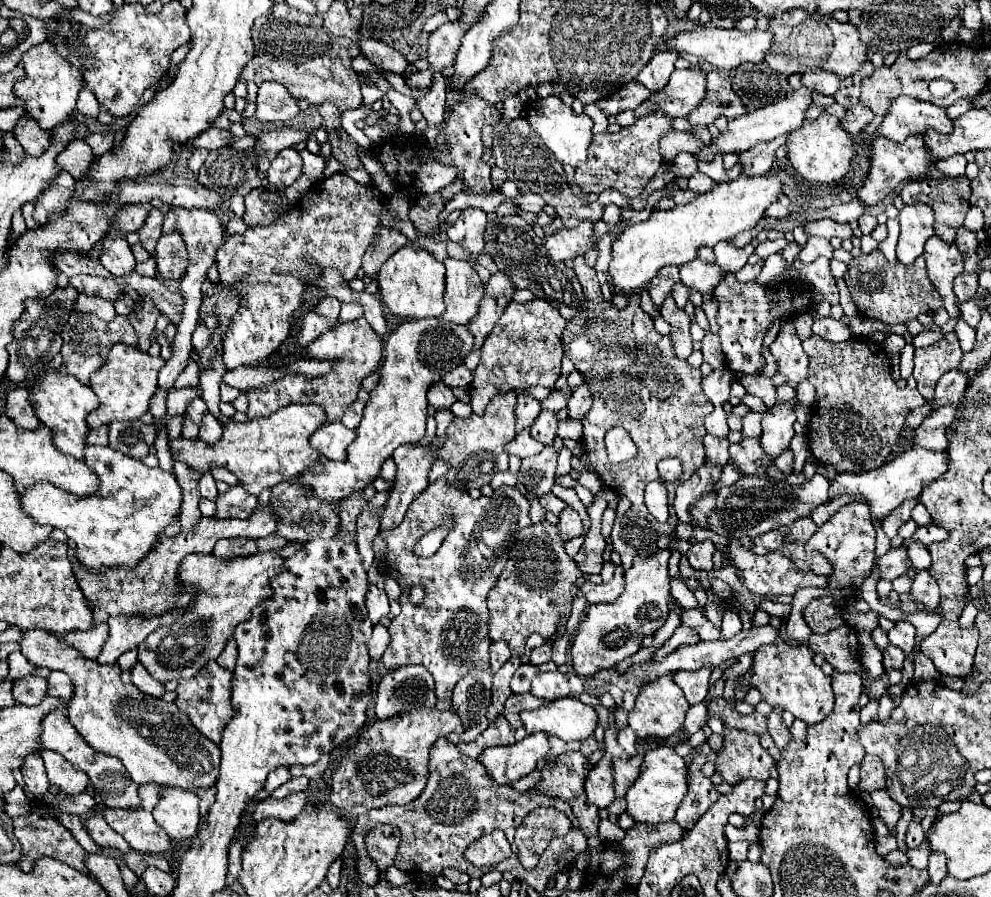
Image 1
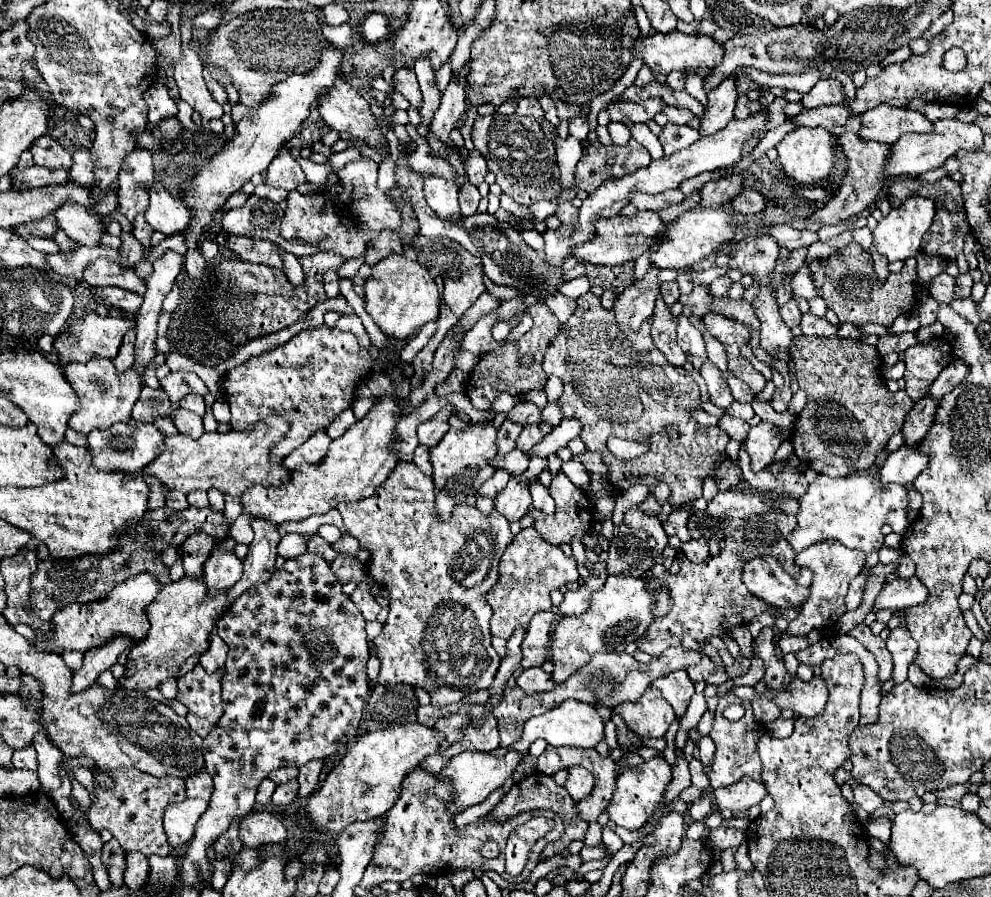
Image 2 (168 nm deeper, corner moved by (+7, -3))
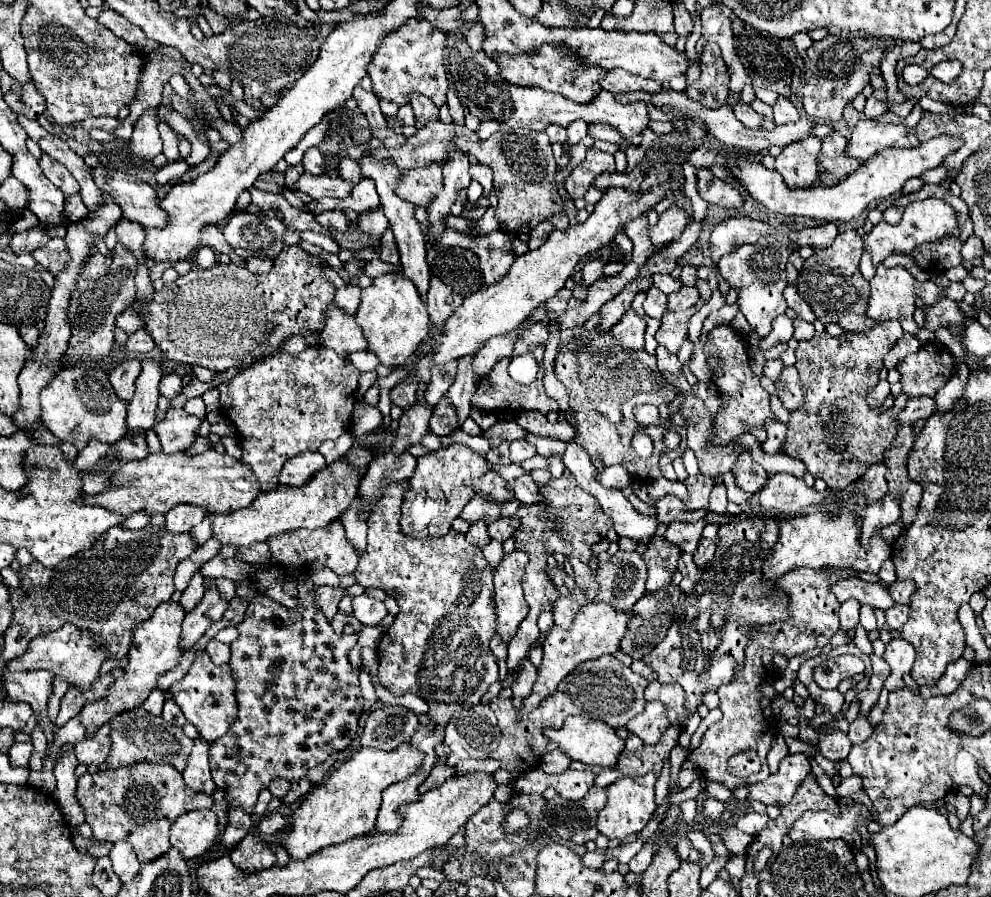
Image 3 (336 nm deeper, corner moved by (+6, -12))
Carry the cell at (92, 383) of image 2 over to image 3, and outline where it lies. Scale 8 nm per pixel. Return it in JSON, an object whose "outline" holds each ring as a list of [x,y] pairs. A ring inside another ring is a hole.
{"outline":[[[62,367],[40,393],[42,423],[60,441],[70,441],[78,451],[86,447],[90,439],[102,443],[116,443],[126,435],[126,409],[128,405],[116,397],[108,375],[102,369]]]}

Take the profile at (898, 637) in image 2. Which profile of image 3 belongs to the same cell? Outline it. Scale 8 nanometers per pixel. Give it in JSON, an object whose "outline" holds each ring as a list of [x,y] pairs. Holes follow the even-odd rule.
{"outline":[[[900,637],[892,639],[892,641],[886,645],[884,659],[886,659],[886,663],[890,665],[890,675],[886,677],[884,687],[886,687],[888,691],[894,691],[894,689],[898,689],[898,687],[904,687],[902,677],[904,677],[906,673],[910,673],[912,663],[914,663],[914,657],[916,657],[914,647],[912,647],[908,641],[900,639]]]}

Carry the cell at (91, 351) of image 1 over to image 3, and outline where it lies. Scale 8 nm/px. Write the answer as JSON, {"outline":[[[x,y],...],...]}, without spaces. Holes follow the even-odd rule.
{"outline":[[[140,329],[132,337],[128,337],[126,349],[128,351],[136,351],[136,353],[148,353],[148,351],[154,349],[154,339],[148,335],[146,329]]]}

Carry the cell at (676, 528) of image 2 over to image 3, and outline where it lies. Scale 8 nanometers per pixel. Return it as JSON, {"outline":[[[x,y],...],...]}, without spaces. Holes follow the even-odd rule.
{"outline":[[[656,539],[654,543],[648,543],[648,549],[642,553],[642,559],[648,567],[648,581],[646,581],[646,593],[656,593],[658,589],[664,589],[670,585],[672,575],[676,571],[680,549],[670,545],[664,539]]]}

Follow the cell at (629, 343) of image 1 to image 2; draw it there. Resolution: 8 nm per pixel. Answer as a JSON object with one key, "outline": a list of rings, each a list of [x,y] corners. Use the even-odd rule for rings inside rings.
{"outline":[[[583,294],[577,298],[577,310],[573,312],[573,316],[569,318],[569,322],[565,326],[561,326],[557,338],[551,342],[551,346],[547,348],[545,360],[543,360],[543,370],[551,376],[559,376],[563,380],[563,394],[559,398],[559,404],[563,408],[563,412],[573,412],[575,418],[581,420],[583,430],[581,430],[581,440],[585,442],[589,452],[597,452],[603,458],[603,464],[607,466],[609,474],[607,474],[607,482],[617,490],[617,492],[625,492],[635,484],[645,484],[651,494],[645,502],[639,504],[641,510],[647,510],[647,514],[659,514],[661,504],[655,500],[653,496],[653,488],[659,482],[669,482],[671,486],[671,495],[669,502],[672,506],[677,507],[685,502],[693,502],[701,496],[703,490],[703,478],[709,476],[709,472],[715,468],[717,456],[725,450],[727,442],[725,442],[725,434],[719,426],[699,426],[693,420],[693,412],[697,408],[701,408],[701,396],[699,396],[699,386],[693,380],[693,376],[685,370],[685,368],[677,368],[671,366],[663,352],[653,344],[651,332],[649,332],[649,324],[645,322],[639,330],[631,330],[629,326],[623,326],[619,322],[615,322],[615,314],[613,310],[605,310],[601,306],[601,298],[595,294]],[[675,424],[679,428],[679,438],[671,438],[667,434],[667,426]],[[609,436],[619,436],[625,440],[647,440],[649,442],[649,450],[637,458],[637,460],[629,460],[625,464],[617,462],[607,446],[605,440]]]}

